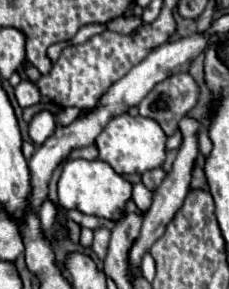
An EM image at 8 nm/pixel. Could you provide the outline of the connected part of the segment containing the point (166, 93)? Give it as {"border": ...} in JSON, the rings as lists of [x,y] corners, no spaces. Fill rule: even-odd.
{"border":[[[186,72],[170,76],[154,86],[154,90],[138,104],[138,110],[140,116],[156,120],[168,136],[174,136],[178,132],[180,118],[184,118],[198,104],[198,98],[200,88]]]}

